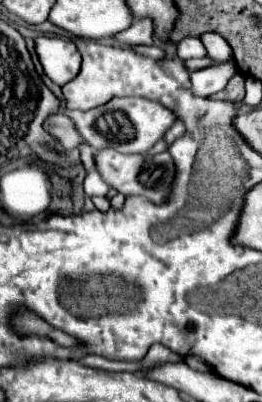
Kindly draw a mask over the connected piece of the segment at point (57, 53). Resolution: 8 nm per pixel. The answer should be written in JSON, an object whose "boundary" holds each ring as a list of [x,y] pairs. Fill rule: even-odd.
{"boundary":[[[38,37],[36,53],[44,67],[44,73],[60,87],[72,81],[80,71],[82,57],[72,39]]]}

